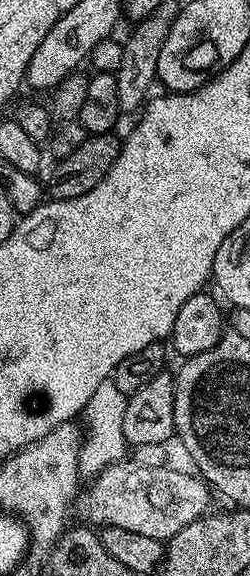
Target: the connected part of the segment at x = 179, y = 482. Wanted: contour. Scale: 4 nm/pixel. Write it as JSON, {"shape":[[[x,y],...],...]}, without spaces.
{"shape":[[[123,459],[106,467],[79,490],[74,501],[75,512],[77,509],[92,527],[122,527],[167,542],[168,538],[178,535],[182,527],[209,512],[210,486],[195,472],[183,473],[160,464],[142,465],[132,459]]]}

